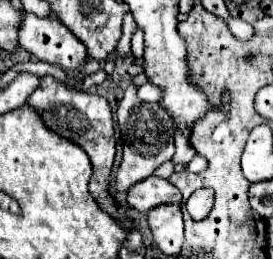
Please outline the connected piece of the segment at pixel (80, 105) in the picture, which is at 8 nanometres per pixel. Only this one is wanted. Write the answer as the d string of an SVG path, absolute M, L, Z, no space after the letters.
M42 76L42 84L34 90L34 94L28 98L28 104L38 110L50 130L56 134L68 138L70 142L84 148L84 152L90 156L90 162L94 166L94 174L90 180L90 194L100 204L100 208L114 216L118 220L118 204L114 196L110 196L110 174L112 164L116 156L116 136L114 136L114 122L112 122L112 110L110 104L96 94L88 92L76 92L54 80L52 76Z

